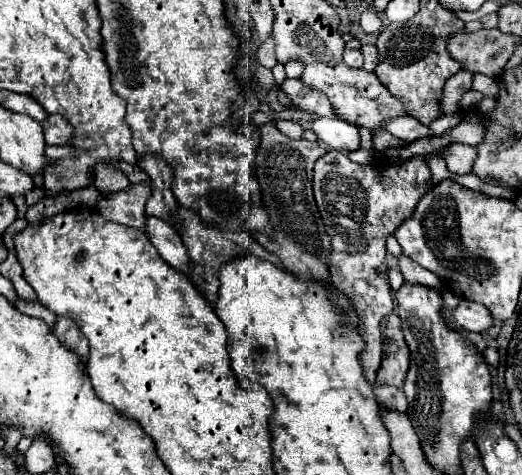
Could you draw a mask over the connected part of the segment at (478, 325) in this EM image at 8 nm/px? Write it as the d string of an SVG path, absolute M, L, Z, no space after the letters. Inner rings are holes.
M462 300L452 314L458 326L470 332L486 332L494 324L490 310L486 310L484 304L478 304L472 300Z

